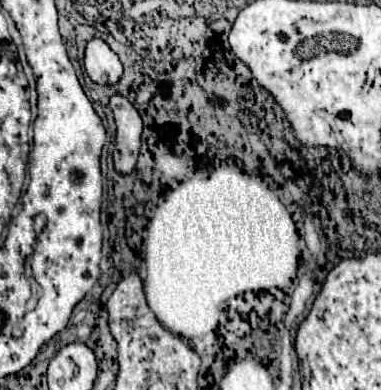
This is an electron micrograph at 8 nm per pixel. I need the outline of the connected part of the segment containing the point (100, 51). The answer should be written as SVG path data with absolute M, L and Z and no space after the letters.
M92 38L86 44L84 68L88 76L98 84L116 84L122 76L122 62L116 52L100 38Z

